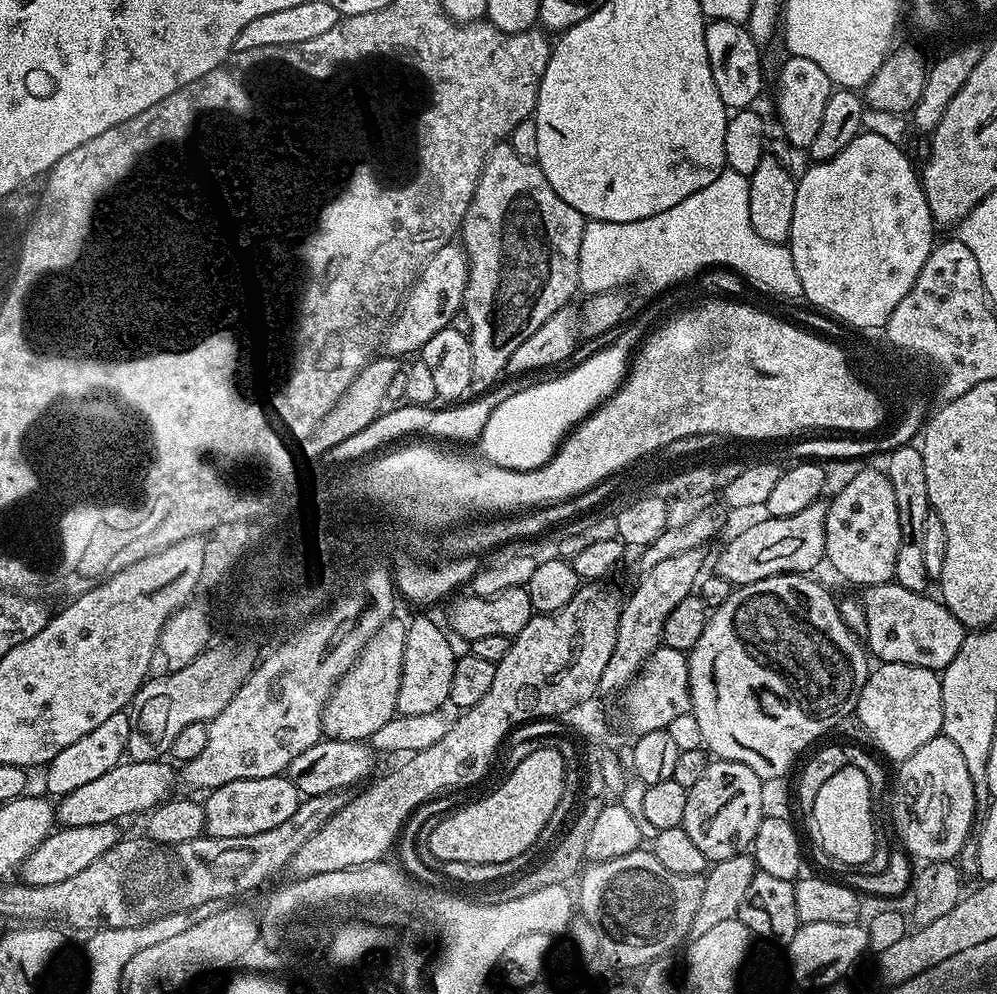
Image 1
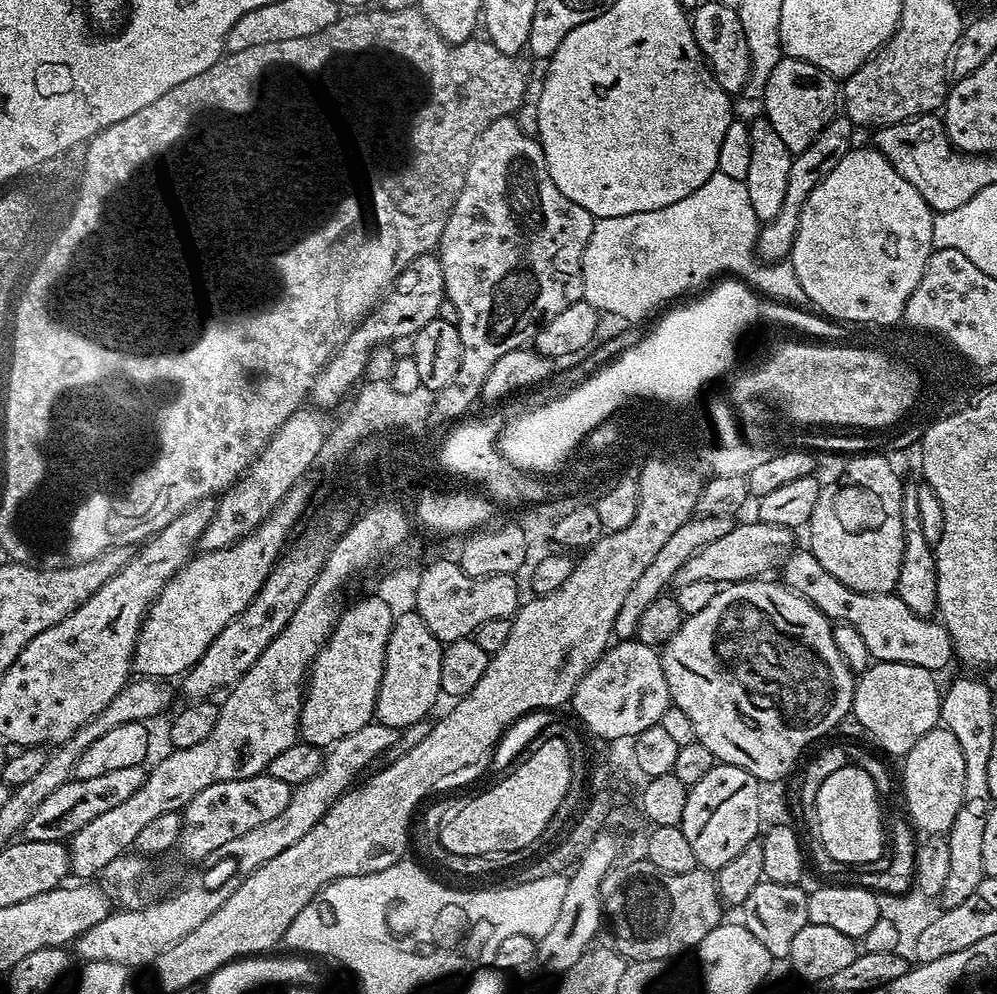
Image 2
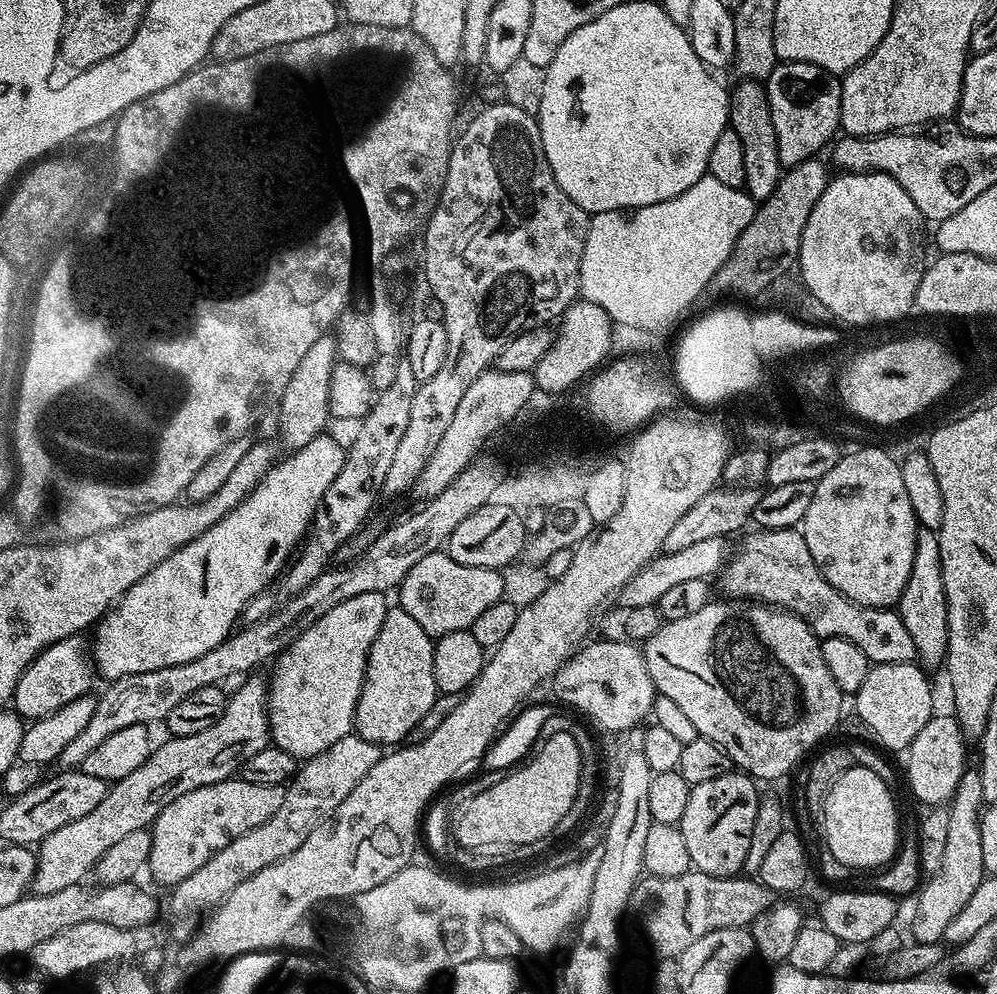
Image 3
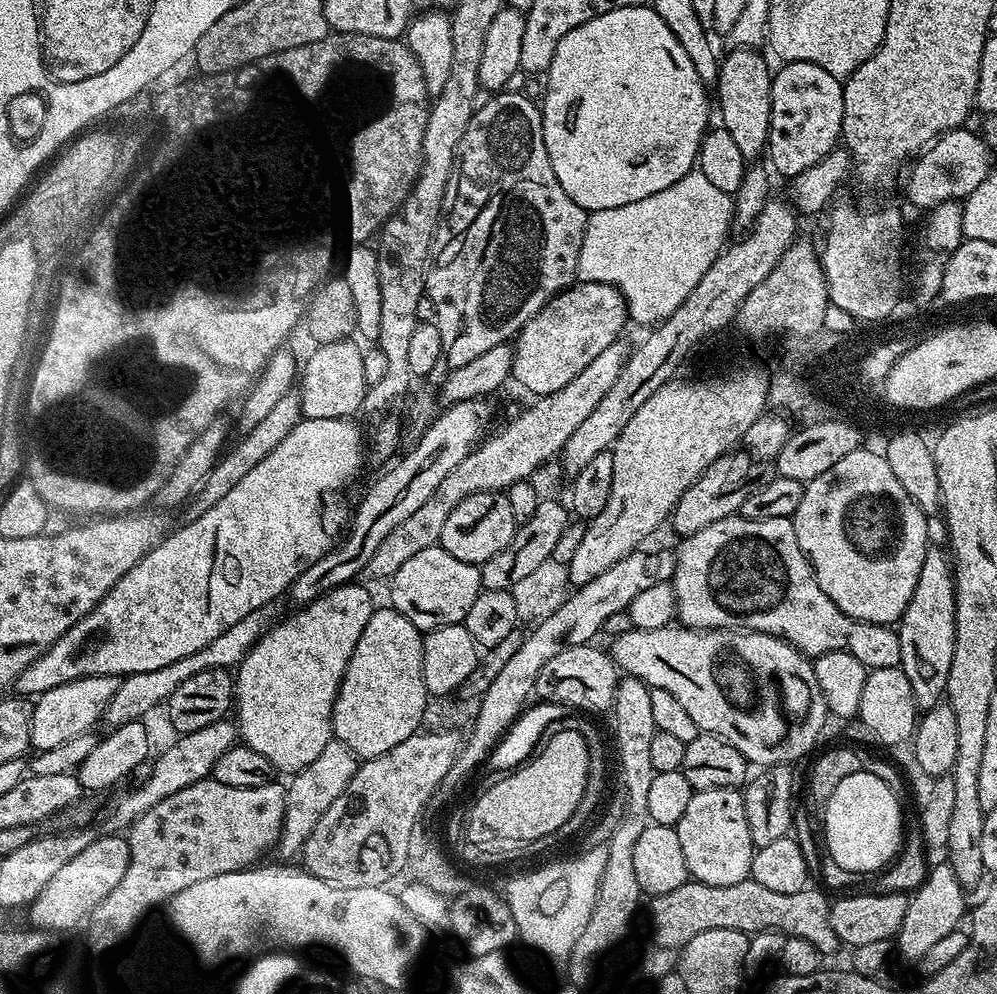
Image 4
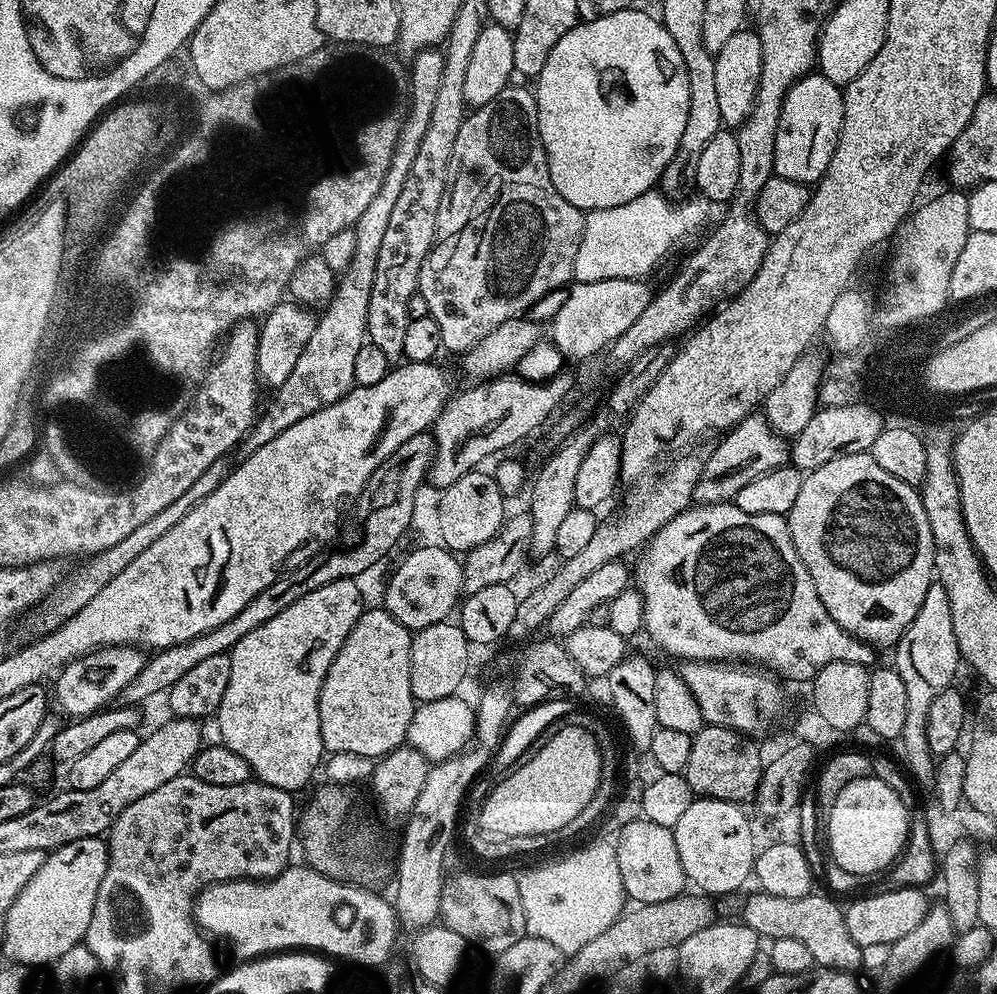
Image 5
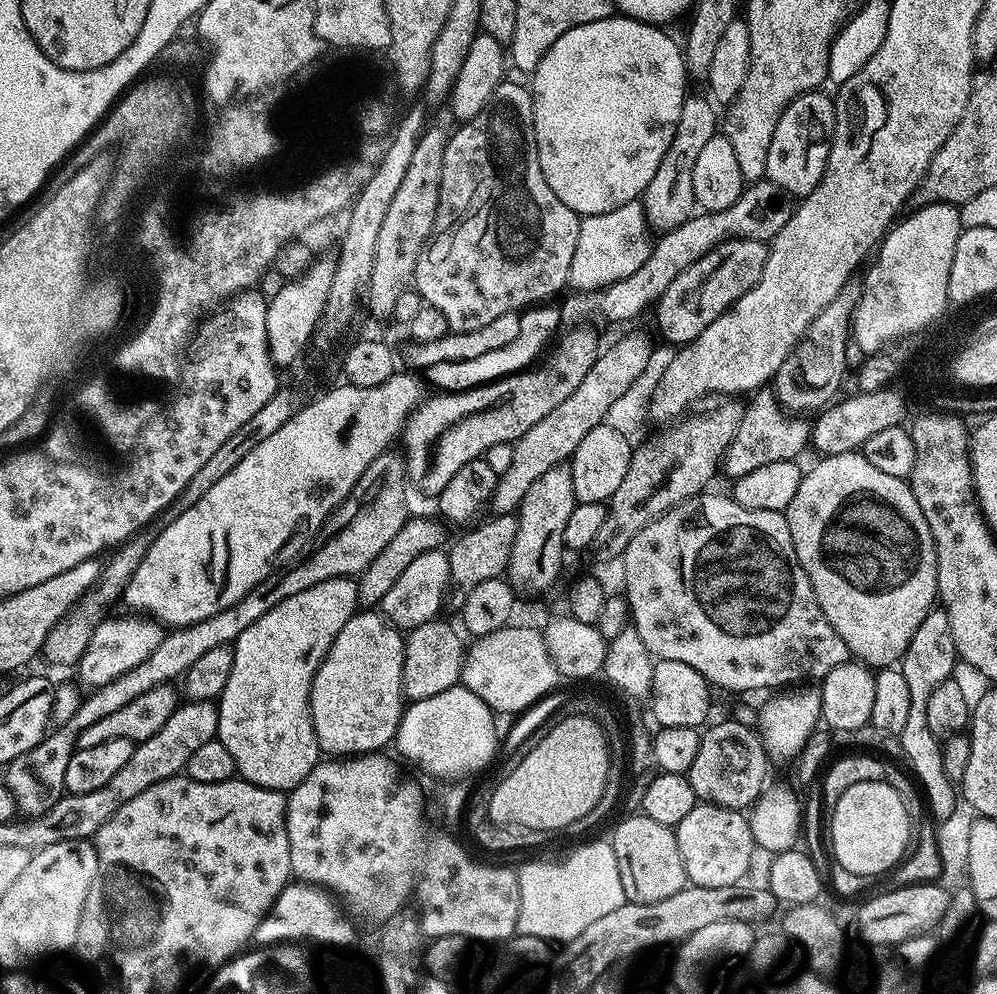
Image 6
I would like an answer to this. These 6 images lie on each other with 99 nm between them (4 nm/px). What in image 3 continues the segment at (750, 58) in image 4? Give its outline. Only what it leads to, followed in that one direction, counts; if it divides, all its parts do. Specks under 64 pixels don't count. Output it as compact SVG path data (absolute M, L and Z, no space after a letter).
M741 79L740 85L730 92L730 126L742 141L745 152L746 178L743 189L759 202L774 194L774 186L778 186L782 175L782 165L778 158L778 134L774 134L774 122L770 114L770 102L765 85L759 80Z

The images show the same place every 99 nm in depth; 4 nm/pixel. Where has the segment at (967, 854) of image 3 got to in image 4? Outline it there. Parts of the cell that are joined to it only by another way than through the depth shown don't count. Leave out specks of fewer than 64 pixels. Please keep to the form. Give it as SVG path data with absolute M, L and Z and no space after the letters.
M941 862L940 865L933 867L929 871L928 876L924 879L923 884L913 893L909 899L907 912L903 918L903 925L900 927L896 935L896 948L898 952L908 960L916 960L916 962L923 961L926 954L930 952L931 947L938 942L946 934L957 931L961 927L960 919L965 919L966 910L964 914L964 895L965 889L958 882L958 878L954 874L952 865L947 862Z

